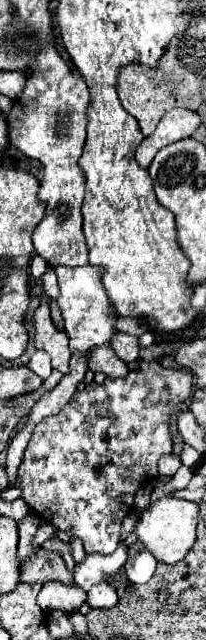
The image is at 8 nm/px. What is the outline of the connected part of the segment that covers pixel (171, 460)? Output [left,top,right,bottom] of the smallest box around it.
[158,453,182,477]

